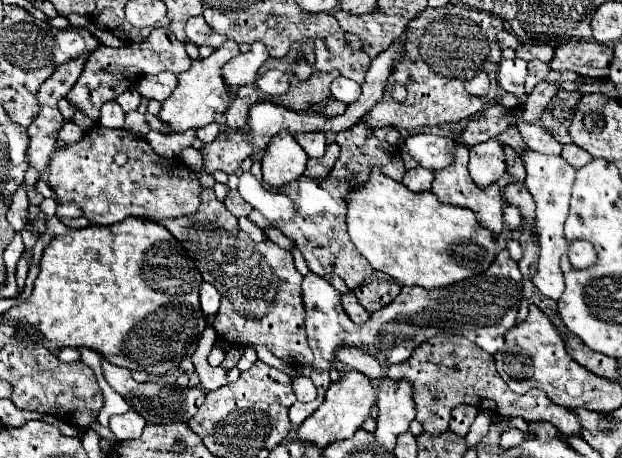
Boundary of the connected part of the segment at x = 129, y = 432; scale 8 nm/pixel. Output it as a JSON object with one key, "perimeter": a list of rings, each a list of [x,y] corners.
{"perimeter":[[[127,411],[125,415],[113,415],[109,419],[109,431],[115,435],[117,441],[137,439],[143,427],[145,427],[143,417],[139,417],[135,411]]]}

